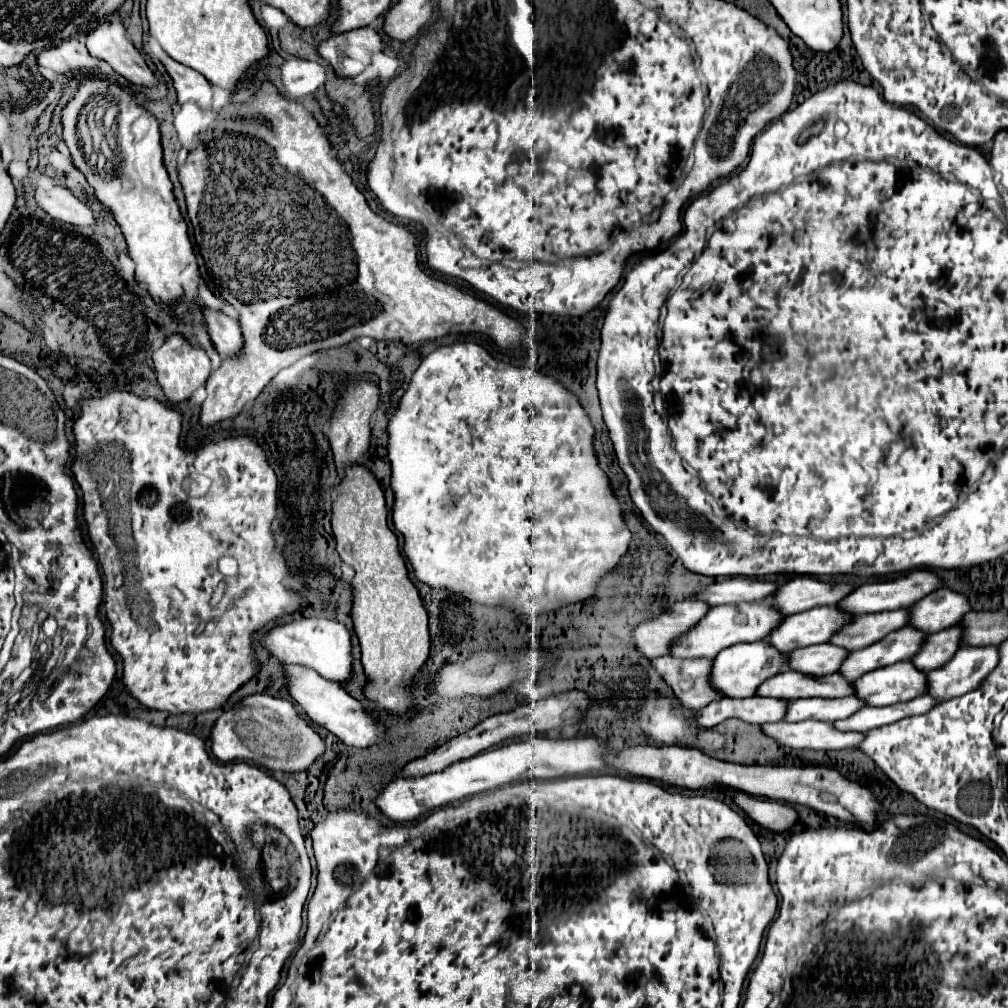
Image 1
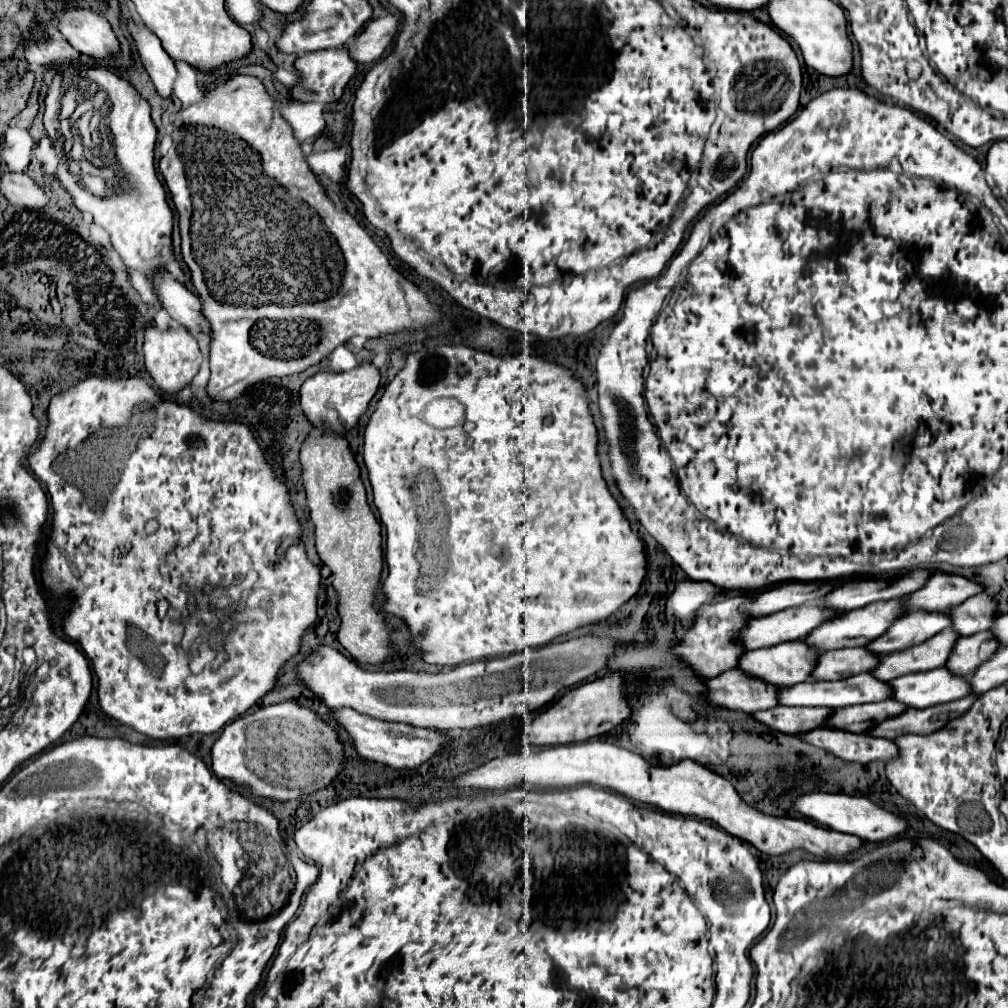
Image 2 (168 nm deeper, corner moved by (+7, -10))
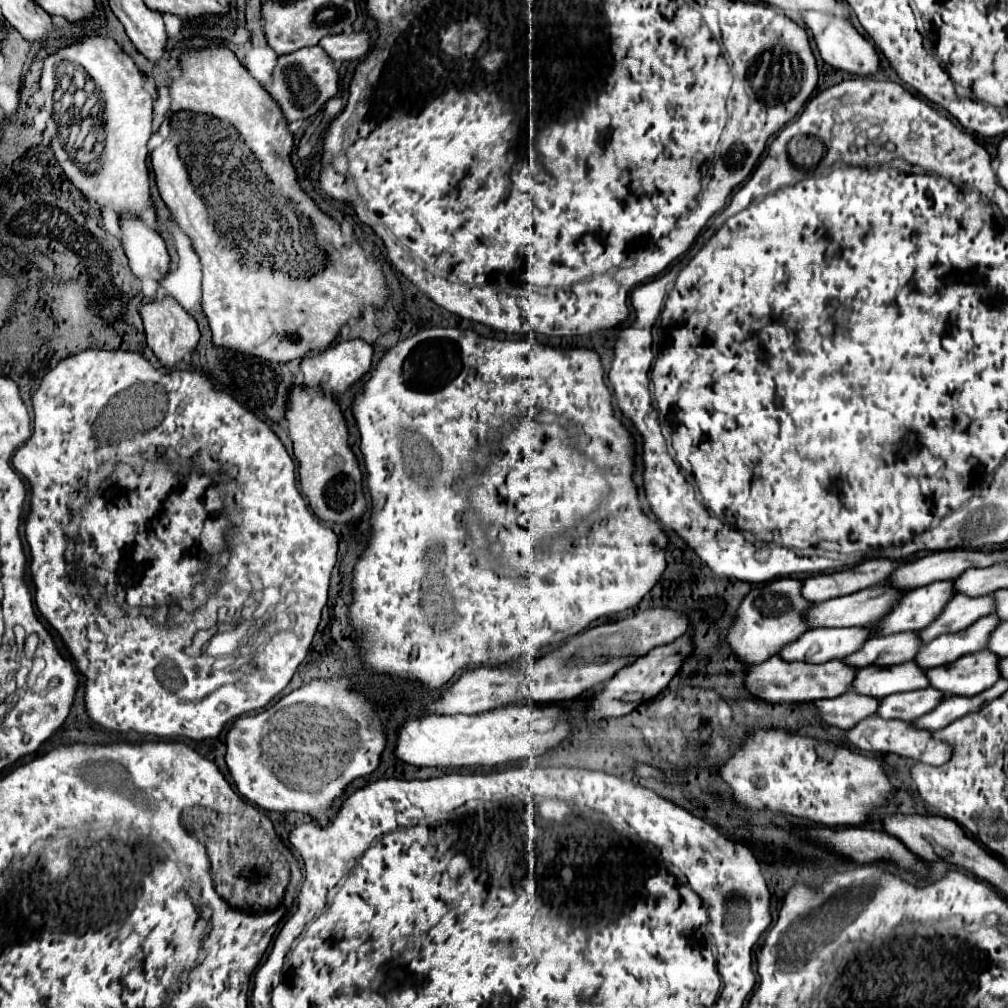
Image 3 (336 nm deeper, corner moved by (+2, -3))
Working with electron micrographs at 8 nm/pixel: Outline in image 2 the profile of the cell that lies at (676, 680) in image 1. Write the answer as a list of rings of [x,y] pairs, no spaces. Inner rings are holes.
[[[740,668],[706,680],[706,686],[706,698],[712,706],[742,710],[748,714],[774,708],[778,704],[776,694],[782,690],[782,686],[760,682],[760,678],[752,678]]]

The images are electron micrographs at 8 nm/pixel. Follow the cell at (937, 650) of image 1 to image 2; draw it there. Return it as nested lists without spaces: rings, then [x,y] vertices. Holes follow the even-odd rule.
[[[988,632],[962,636],[956,642],[956,646],[954,646],[954,650],[946,662],[946,668],[952,674],[970,678],[972,670],[976,666],[980,666],[980,662],[988,660],[1000,648],[1002,646],[996,646],[996,638],[992,638],[992,634],[988,634]]]

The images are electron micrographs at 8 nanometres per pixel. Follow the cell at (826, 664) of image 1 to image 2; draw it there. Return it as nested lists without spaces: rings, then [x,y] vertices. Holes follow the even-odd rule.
[[[844,648],[844,650],[828,650],[820,654],[818,664],[810,678],[816,680],[840,680],[860,672],[872,670],[880,662],[878,654],[872,654],[868,648]]]

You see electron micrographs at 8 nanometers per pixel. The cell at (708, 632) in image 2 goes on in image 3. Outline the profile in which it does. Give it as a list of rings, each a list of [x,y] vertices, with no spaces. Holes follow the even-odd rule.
[[[775,579],[771,583],[771,603],[769,603],[769,591],[767,585],[755,587],[737,607],[735,617],[729,625],[729,631],[725,635],[725,643],[731,649],[733,657],[745,665],[761,663],[775,655],[785,643],[797,639],[801,631],[805,631],[805,623],[801,623],[801,611],[809,605],[809,601],[801,599],[801,593],[797,593],[797,587],[801,581],[797,579]]]

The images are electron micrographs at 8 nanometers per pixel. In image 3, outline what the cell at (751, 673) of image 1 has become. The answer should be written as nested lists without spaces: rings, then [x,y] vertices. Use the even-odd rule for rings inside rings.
[[[861,627],[811,629],[795,641],[783,645],[777,655],[787,663],[827,663],[857,651],[857,647],[861,647],[861,643],[869,637],[871,635],[861,635]]]

